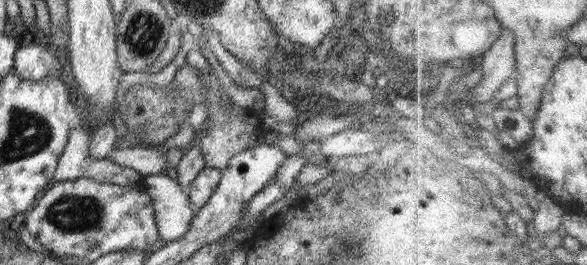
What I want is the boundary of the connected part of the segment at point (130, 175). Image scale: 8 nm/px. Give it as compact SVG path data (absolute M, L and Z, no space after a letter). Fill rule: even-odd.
M74 127L68 133L68 143L54 174L51 185L58 181L70 181L78 178L90 178L100 183L122 185L122 187L138 187L144 178L136 170L120 166L116 162L90 158L89 135L86 127Z

